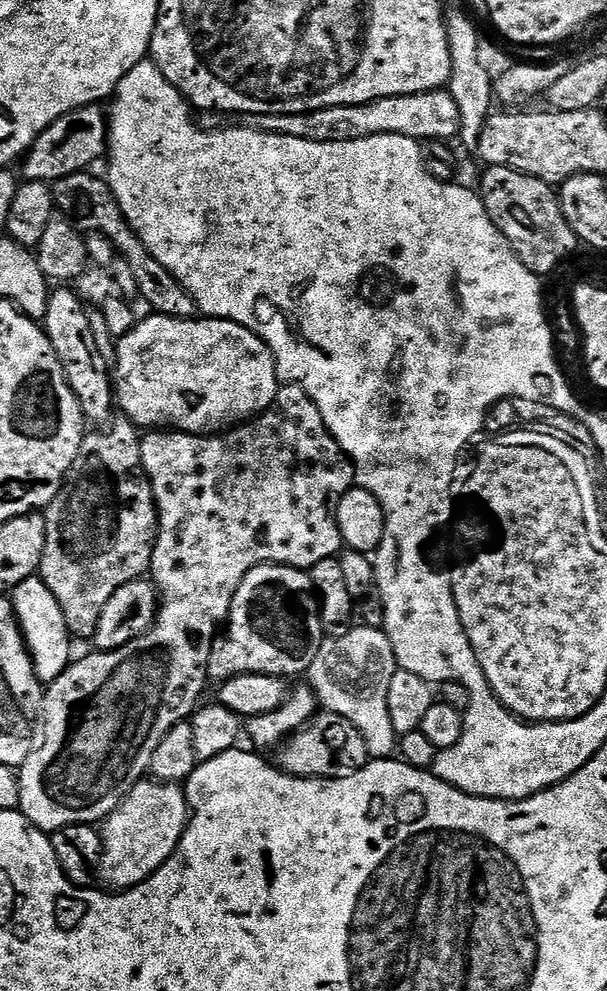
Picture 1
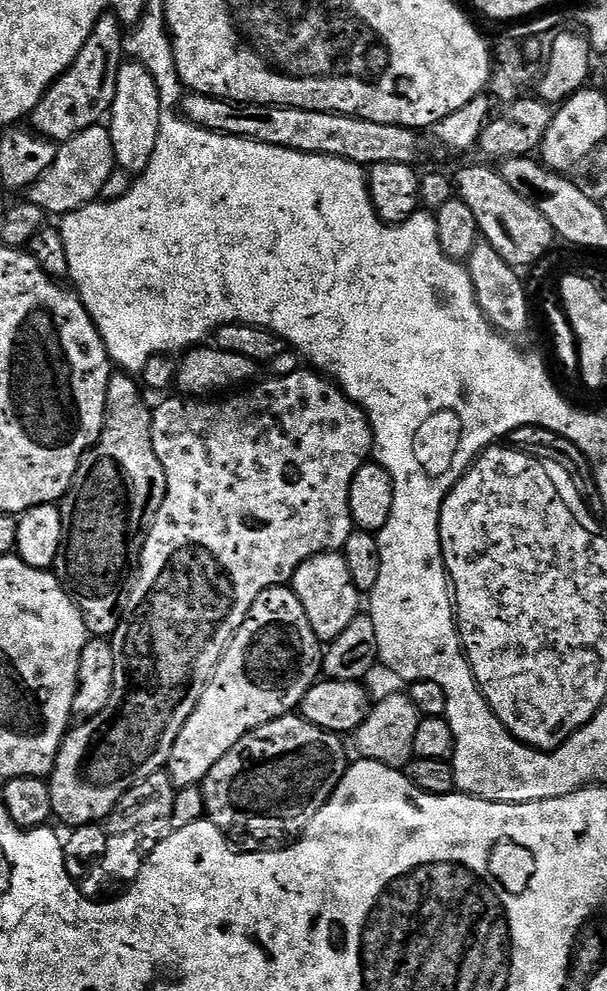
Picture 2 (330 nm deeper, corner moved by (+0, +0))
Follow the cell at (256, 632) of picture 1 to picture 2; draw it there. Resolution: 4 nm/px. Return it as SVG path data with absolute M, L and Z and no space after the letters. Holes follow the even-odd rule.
M291 587L268 588L258 594L254 606L250 606L250 614L233 634L228 649L208 679L190 718L186 718L186 726L182 726L182 730L178 730L178 738L174 738L166 765L172 783L177 789L199 785L206 774L210 774L214 762L218 762L218 758L222 758L222 754L226 754L226 750L230 750L230 746L237 744L247 732L277 720L279 716L295 713L321 672L322 641L314 634L310 618L306 618L306 610L302 610L302 602L298 602Z

